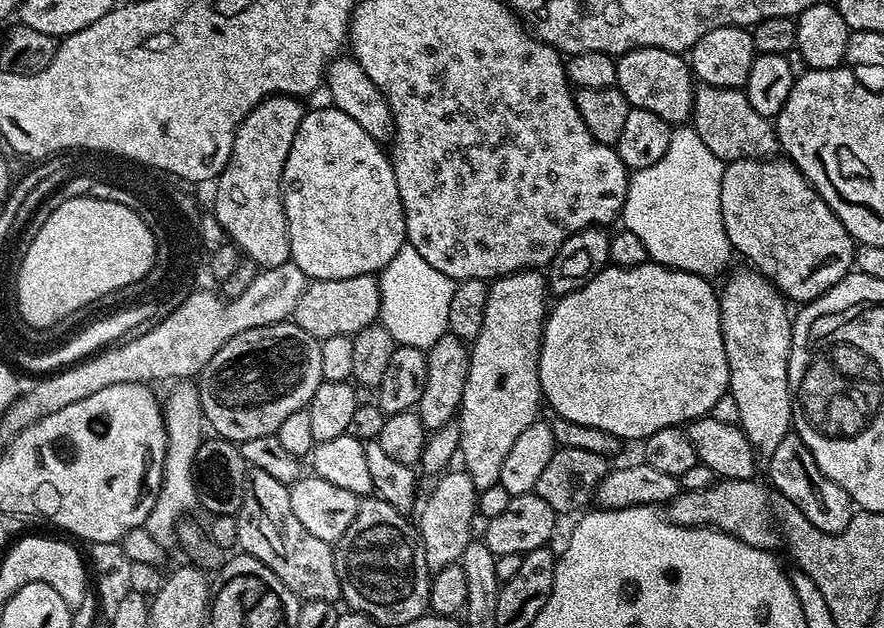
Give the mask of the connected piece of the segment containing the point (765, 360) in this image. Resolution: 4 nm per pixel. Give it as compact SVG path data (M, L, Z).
M743 266L721 287L718 292L720 301L720 325L722 326L722 342L726 346L726 358L728 359L728 391L732 397L738 402L738 414L740 415L740 429L746 434L746 438L752 443L752 449L756 451L757 457L766 458L770 454L774 454L774 450L778 447L778 442L782 442L782 438L786 438L790 434L792 428L792 391L788 385L788 359L790 358L790 346L792 345L792 321L793 317L788 316L789 305L786 303L785 297L780 295L780 291L772 285L771 280L767 280L761 272L756 271L751 266Z

